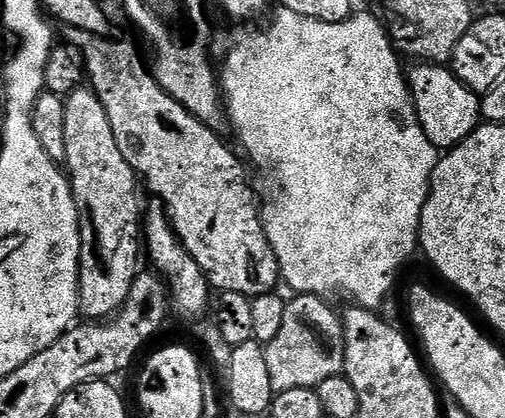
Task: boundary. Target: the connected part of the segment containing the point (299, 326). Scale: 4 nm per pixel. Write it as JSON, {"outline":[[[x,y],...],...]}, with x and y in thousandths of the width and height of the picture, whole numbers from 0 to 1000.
{"outline":[[[584,703],[564,737],[564,766],[549,792],[549,804],[527,821],[525,871],[533,871],[533,909],[541,909],[545,935],[572,928],[630,928],[636,909],[679,892],[683,871],[683,794],[673,744],[663,744],[648,725],[646,711],[628,703]]]}

